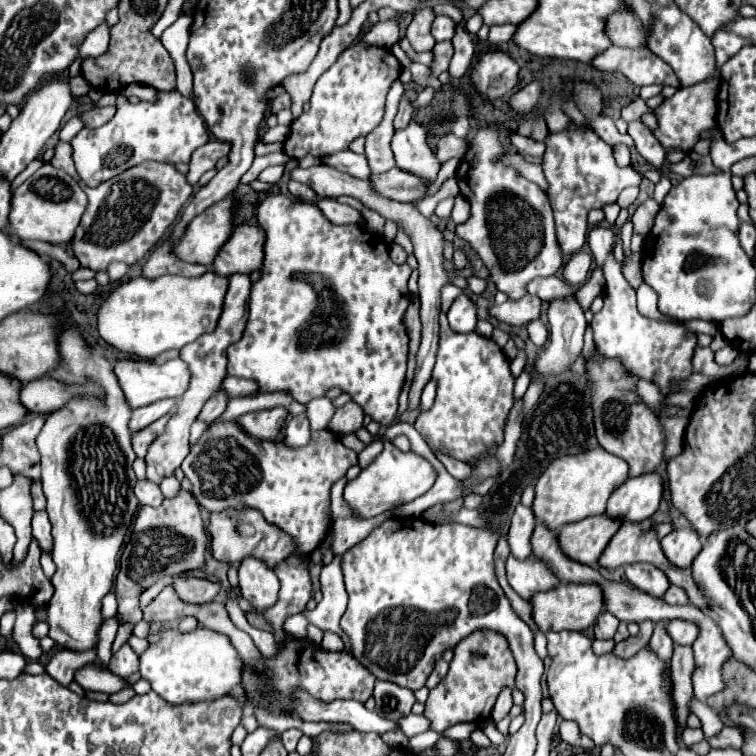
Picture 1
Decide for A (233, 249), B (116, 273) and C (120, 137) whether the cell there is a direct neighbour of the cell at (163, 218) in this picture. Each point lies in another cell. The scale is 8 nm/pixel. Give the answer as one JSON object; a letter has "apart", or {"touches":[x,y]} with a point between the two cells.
{"A":"apart","B":{"touches":[119,261]},"C":{"touches":[128,169]}}

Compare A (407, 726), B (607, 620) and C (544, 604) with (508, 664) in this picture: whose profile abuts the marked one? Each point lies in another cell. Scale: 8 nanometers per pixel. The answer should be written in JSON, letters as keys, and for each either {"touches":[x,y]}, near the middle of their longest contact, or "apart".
{"A":{"touches":[427,720]},"B":"apart","C":"apart"}

